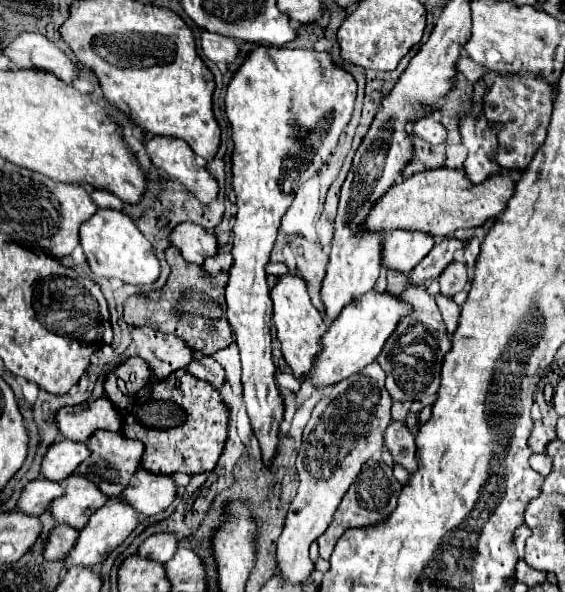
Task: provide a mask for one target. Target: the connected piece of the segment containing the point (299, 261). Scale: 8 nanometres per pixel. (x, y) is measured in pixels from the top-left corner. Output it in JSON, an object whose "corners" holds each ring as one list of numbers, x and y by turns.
{"corners":[[294,238,294,242,290,244,294,256,296,256,296,266,308,286,308,294,312,304,324,312,324,304,320,300,320,288,322,288,322,280,326,274,326,266,328,266,328,254,324,254,320,244,314,244,306,238]]}

